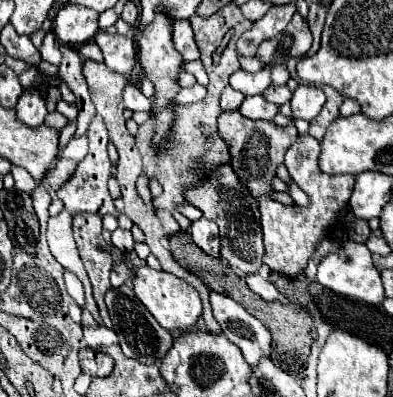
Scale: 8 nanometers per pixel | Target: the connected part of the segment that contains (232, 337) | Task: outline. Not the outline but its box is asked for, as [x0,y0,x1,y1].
[209,291,271,365]

